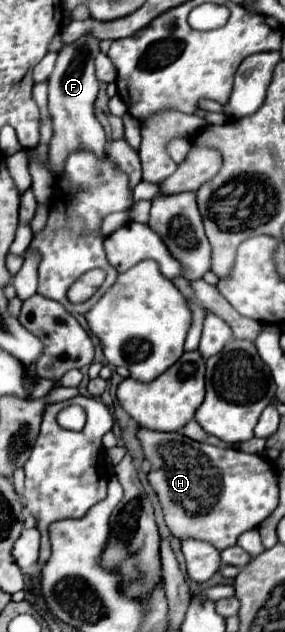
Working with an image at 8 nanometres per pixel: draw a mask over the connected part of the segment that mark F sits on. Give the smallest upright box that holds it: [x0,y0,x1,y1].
[48,35,106,175]

